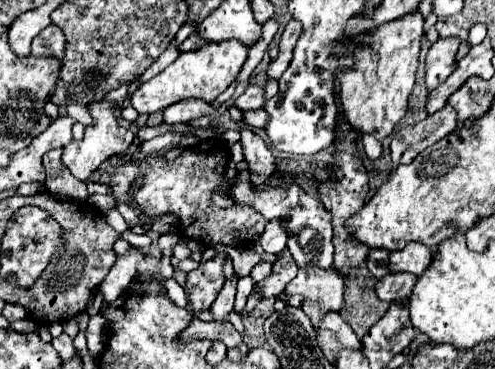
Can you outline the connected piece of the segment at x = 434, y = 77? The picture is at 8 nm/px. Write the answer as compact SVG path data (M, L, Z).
M448 37L448 39L438 39L426 55L426 89L432 93L438 85L442 85L448 75L456 67L456 55L458 51L458 39Z

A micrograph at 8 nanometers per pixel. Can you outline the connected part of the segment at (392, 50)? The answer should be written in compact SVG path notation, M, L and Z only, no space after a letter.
M414 11L400 19L388 21L374 29L374 39L370 47L358 47L354 55L342 59L342 69L354 67L350 73L342 71L340 77L340 103L344 109L344 119L358 131L358 135L374 135L378 141L388 137L394 127L408 113L408 99L414 87L420 41L424 35L424 17Z

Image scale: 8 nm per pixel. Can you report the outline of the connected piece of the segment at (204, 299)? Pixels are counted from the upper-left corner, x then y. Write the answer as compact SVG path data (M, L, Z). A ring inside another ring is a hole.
M220 251L210 261L206 261L206 265L200 265L198 269L188 273L186 289L188 289L188 299L194 315L208 311L210 303L214 303L224 283L224 271L222 271L224 263L220 261L228 261L228 259L230 259L228 253Z

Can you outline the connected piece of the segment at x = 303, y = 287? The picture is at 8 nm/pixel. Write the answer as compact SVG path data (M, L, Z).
M316 265L300 269L298 275L286 285L286 295L302 297L302 311L312 321L314 329L322 323L324 315L340 313L344 305L344 277L338 271L322 271Z

